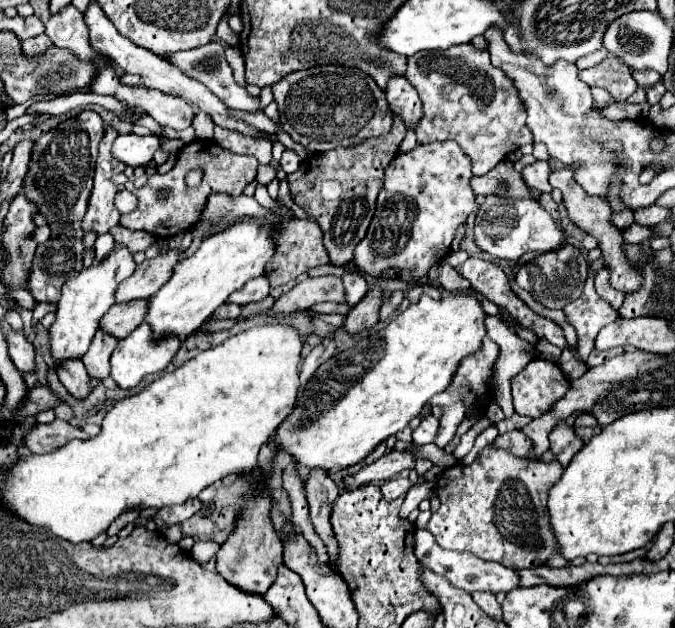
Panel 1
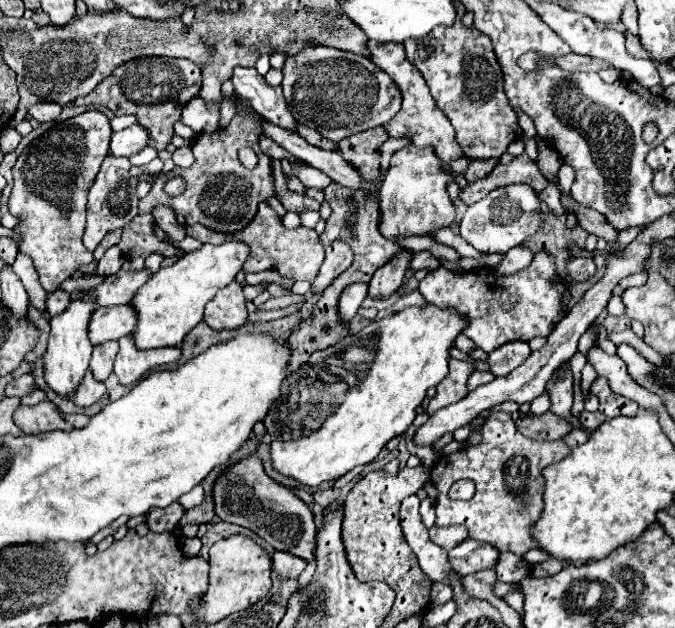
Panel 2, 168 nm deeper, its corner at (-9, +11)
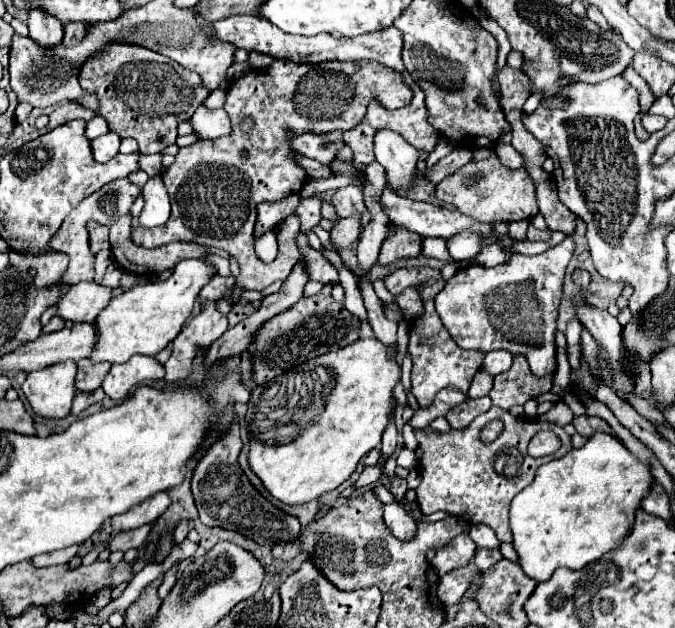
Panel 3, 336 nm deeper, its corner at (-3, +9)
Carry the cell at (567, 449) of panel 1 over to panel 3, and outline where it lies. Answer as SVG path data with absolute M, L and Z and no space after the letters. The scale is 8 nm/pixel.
M566 235L562 243L544 253L514 253L508 265L492 269L468 265L458 269L458 273L448 279L444 289L434 297L434 307L442 325L462 349L480 349L486 353L504 349L514 355L524 355L536 377L550 375L556 369L554 331L562 281L574 255L574 247L574 237Z

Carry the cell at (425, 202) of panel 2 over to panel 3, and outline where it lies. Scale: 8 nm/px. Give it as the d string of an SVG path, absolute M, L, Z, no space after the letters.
M376 131L374 157L386 169L386 177L394 189L412 189L414 171L418 163L418 149L406 143L406 139L394 135L394 131Z

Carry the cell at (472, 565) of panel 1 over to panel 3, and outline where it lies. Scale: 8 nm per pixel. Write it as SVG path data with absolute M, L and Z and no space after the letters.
M468 533L466 535L456 535L454 539L450 539L450 543L446 543L446 547L440 547L436 551L436 557L432 559L432 565L438 571L438 575L444 575L444 573L472 561L474 551L476 551L476 543L468 537Z

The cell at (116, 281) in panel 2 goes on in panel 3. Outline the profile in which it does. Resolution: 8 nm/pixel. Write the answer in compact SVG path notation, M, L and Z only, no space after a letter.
M76 283L58 301L56 315L72 323L92 323L96 315L110 303L112 289L92 283Z

